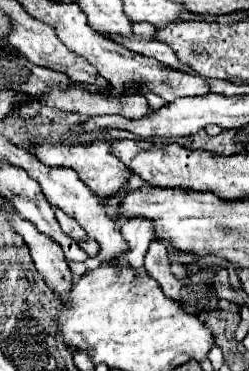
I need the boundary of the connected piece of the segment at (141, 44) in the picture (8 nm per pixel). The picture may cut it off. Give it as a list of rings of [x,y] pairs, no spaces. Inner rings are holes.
[[[141,22],[141,24],[133,24],[133,40],[113,40],[113,42],[125,46],[131,52],[155,58],[165,66],[187,70],[187,66],[177,60],[177,56],[173,54],[173,50],[167,44],[153,40],[153,32],[155,32],[155,28],[149,22]]]

